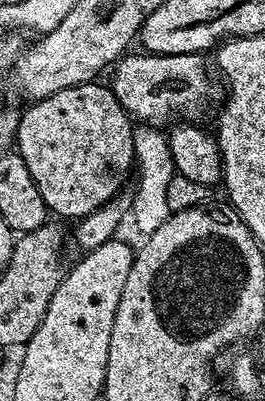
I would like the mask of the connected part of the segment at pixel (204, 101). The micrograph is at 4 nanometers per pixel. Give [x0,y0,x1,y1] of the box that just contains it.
[112,55,214,129]

